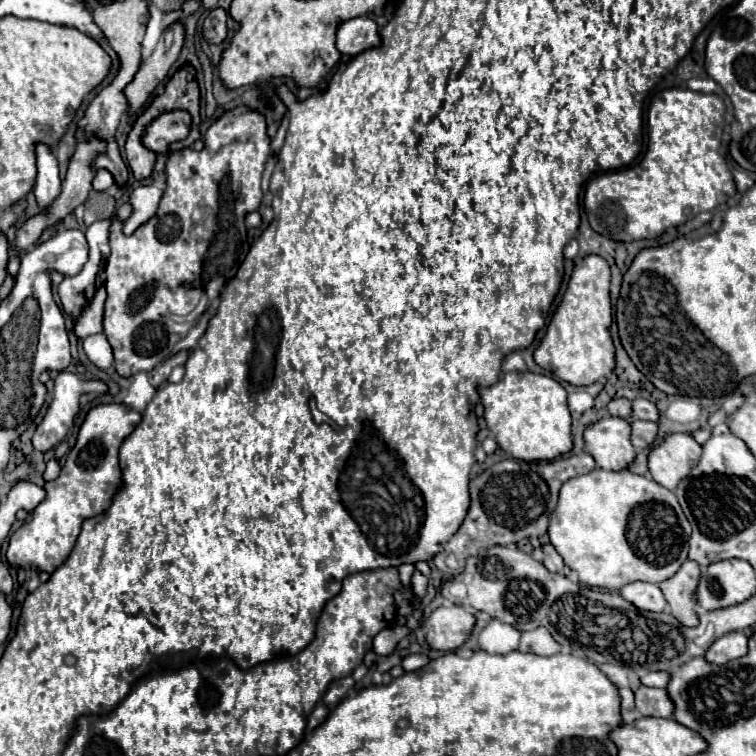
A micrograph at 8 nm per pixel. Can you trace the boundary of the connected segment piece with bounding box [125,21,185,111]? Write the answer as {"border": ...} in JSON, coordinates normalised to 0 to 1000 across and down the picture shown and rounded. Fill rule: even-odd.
{"border":[[[234,28],[229,33],[229,60],[226,65],[218,65],[216,60],[216,52],[208,57],[208,62],[202,65],[200,75],[194,75],[181,99],[176,102],[176,107],[168,112],[165,118],[165,126],[171,131],[171,139],[173,139],[173,147],[181,147],[197,128],[197,123],[208,115],[210,107],[216,107],[226,91],[226,86],[234,81],[237,70],[239,70],[239,62],[245,57],[245,36],[242,36],[242,28]]]}

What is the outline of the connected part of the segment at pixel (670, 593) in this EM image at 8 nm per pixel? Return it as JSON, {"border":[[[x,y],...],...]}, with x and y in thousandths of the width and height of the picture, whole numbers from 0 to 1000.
{"border":[[[909,739],[890,763],[872,771],[872,779],[877,782],[877,787],[885,798],[888,813],[911,829],[925,824],[922,811],[919,811],[919,792],[917,792],[917,784],[919,784],[922,769],[925,769],[925,758],[927,758],[925,747],[919,747],[919,742],[914,742],[914,739]]]}

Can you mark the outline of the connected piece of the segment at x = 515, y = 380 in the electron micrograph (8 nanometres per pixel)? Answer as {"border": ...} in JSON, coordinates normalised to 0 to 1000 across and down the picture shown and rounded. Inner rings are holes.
{"border":[[[702,491],[665,493],[649,512],[634,512],[642,538],[644,567],[668,599],[689,610],[726,610],[755,597],[755,549],[750,541],[750,517],[724,496]]]}

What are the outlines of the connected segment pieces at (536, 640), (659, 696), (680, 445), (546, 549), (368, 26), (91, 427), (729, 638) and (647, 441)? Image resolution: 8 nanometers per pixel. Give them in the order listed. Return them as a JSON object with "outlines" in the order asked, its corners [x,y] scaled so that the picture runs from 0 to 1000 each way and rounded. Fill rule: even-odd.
{"outlines":[[[[718,829],[689,837],[687,861],[708,864],[708,866],[734,866],[739,864],[739,851],[729,843],[729,837]]],[[[848,906],[840,914],[840,940],[853,948],[890,948],[890,930],[880,911],[861,911]]],[[[885,573],[872,589],[861,591],[858,623],[861,631],[882,644],[893,647],[896,639],[922,615],[927,604],[927,589],[911,573]]],[[[724,718],[724,721],[718,721],[718,734],[721,734],[721,739],[718,739],[718,747],[726,753],[726,755],[742,755],[745,753],[745,737],[737,731],[737,726],[729,721],[729,718]]],[[[488,22],[459,25],[446,38],[446,65],[454,73],[475,73],[478,67],[499,62],[501,57],[501,36]]],[[[134,534],[123,538],[107,567],[99,591],[91,597],[81,628],[73,636],[60,639],[62,657],[46,671],[44,687],[30,692],[12,716],[9,724],[9,742],[15,747],[46,747],[54,755],[70,758],[94,731],[110,689],[136,679],[160,642],[160,623],[157,623],[157,591],[163,581],[181,565],[187,557],[187,546],[171,544],[164,534]],[[144,560],[160,560],[144,565]]],[[[972,835],[972,837],[962,837],[956,843],[951,843],[933,864],[933,869],[940,877],[956,880],[967,872],[983,869],[988,864],[988,843],[983,835]]],[[[837,557],[835,560],[835,586],[840,594],[856,594],[864,589],[869,575],[869,560],[864,557]]]]}

